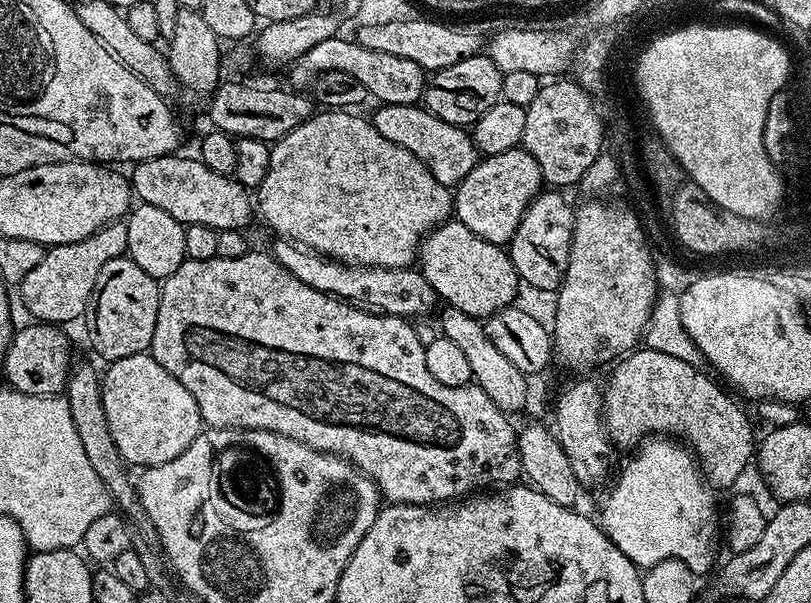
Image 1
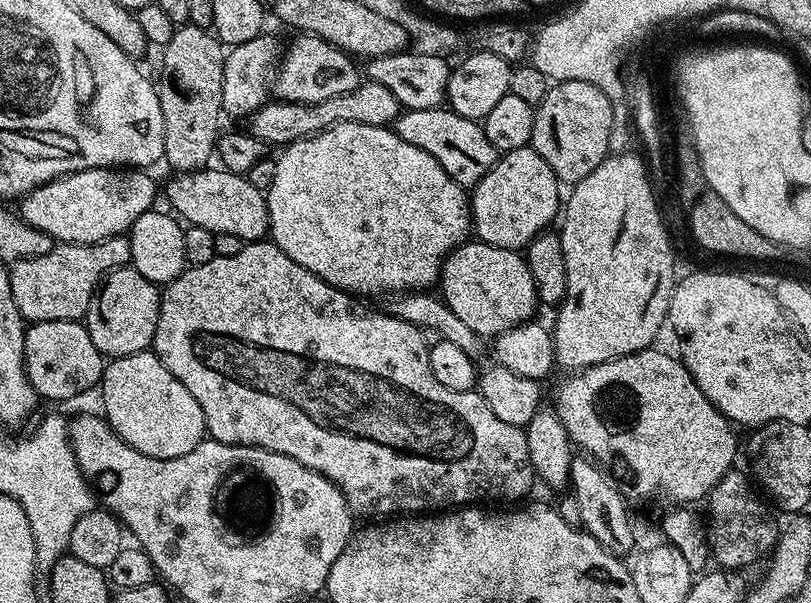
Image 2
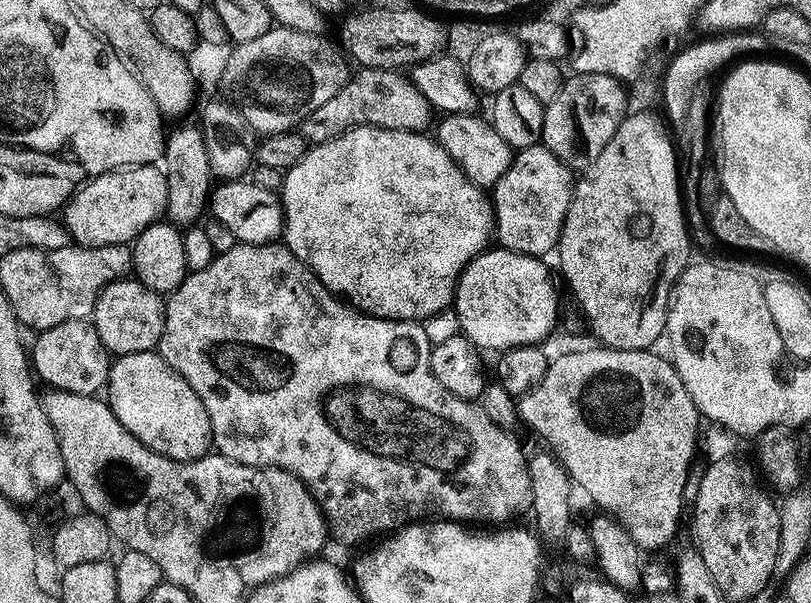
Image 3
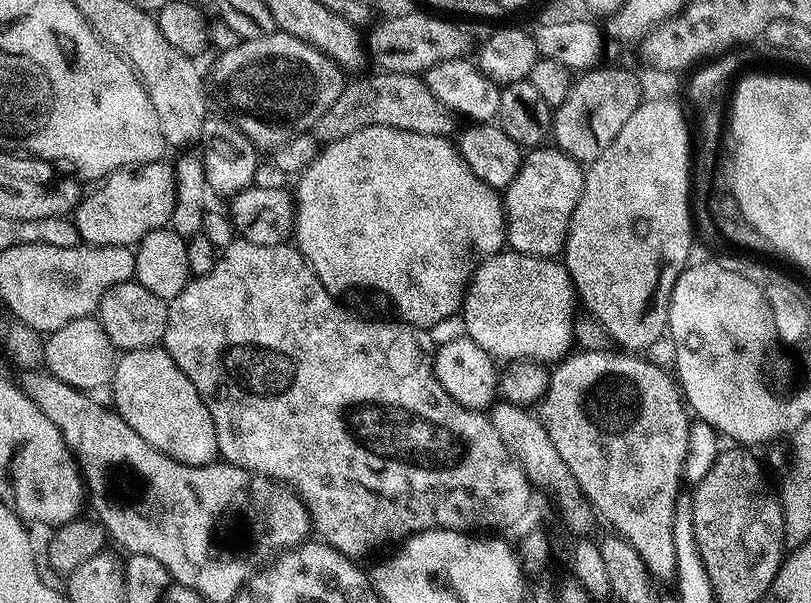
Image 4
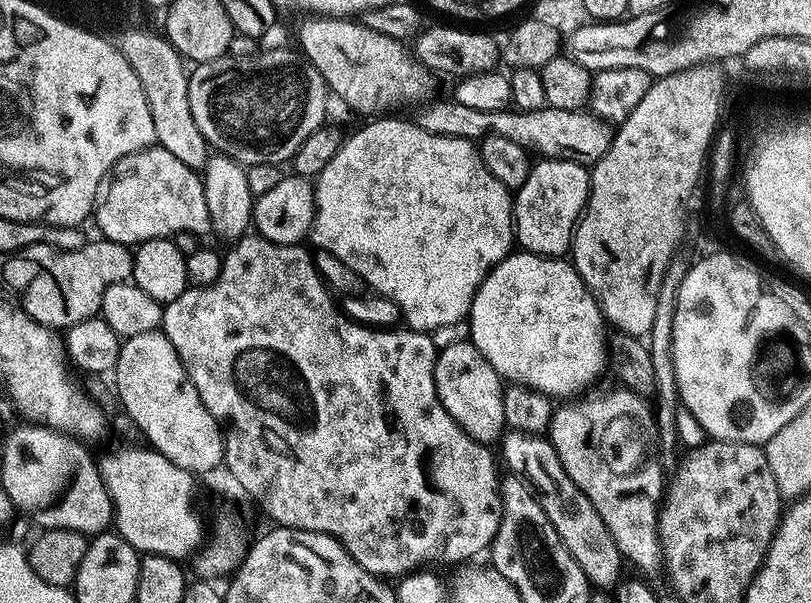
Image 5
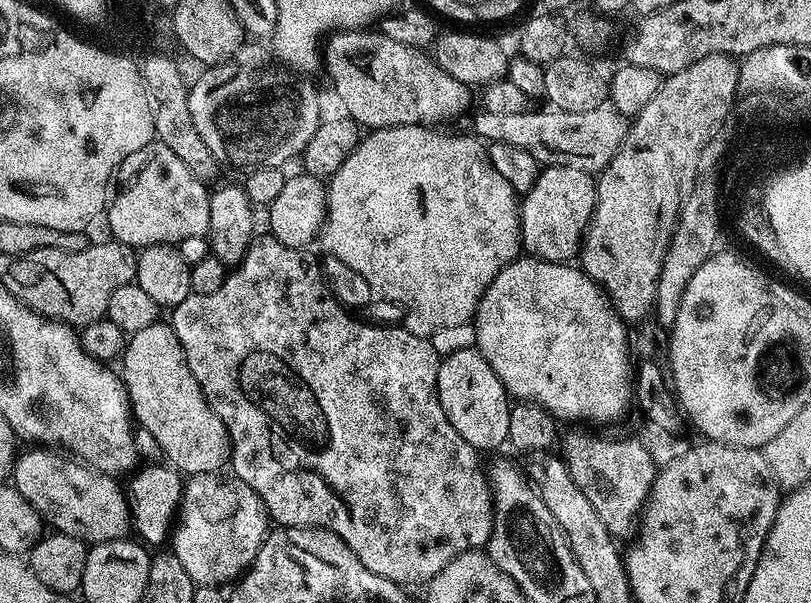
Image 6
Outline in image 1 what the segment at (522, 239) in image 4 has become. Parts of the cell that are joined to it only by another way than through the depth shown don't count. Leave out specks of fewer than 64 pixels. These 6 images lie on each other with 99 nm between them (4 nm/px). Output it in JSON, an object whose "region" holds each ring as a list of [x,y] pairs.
{"region":[[[522,146],[484,156],[454,189],[455,219],[460,220],[466,230],[474,230],[478,238],[491,244],[507,245],[514,238],[532,200],[541,193],[543,184],[544,176],[538,162],[534,162]]]}

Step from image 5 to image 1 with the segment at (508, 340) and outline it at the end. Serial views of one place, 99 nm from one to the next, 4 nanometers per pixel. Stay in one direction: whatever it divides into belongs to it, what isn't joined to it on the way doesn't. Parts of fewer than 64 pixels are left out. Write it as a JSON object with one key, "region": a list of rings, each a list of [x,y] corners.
{"region":[[[455,218],[445,220],[420,241],[418,269],[447,307],[477,318],[487,318],[500,308],[509,307],[516,291],[522,288],[509,253],[501,245],[478,238],[474,230],[466,230]]]}

